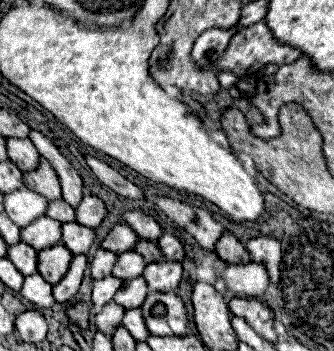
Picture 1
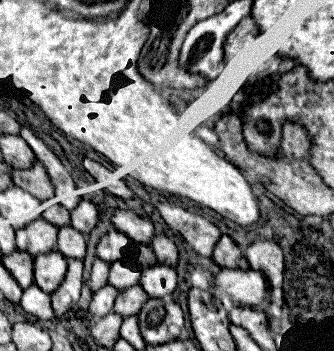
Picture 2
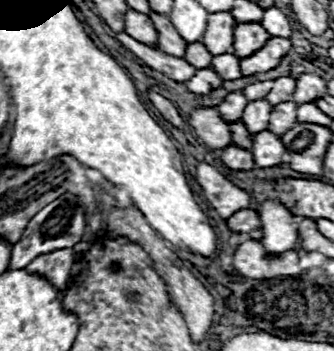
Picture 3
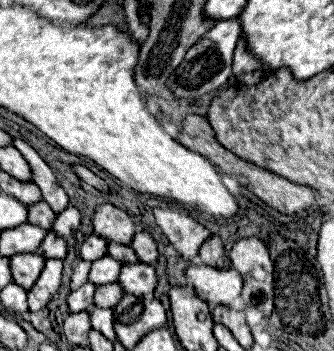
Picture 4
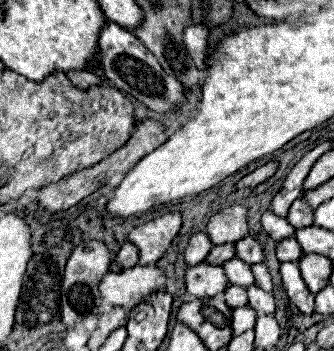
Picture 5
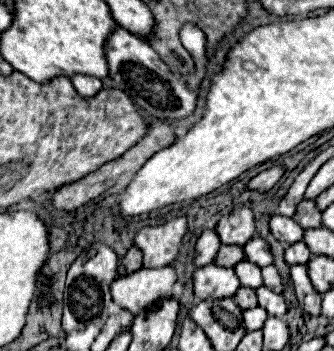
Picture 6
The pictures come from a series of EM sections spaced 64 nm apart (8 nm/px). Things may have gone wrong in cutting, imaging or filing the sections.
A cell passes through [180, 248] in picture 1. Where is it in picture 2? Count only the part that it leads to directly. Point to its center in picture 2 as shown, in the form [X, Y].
[167, 254]

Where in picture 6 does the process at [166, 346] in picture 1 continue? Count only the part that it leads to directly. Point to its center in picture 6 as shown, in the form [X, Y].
[193, 345]

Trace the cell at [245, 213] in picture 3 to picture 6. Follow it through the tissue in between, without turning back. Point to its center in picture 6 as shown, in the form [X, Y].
[133, 260]

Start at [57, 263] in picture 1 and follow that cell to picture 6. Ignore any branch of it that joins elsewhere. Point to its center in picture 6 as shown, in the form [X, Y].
[323, 272]

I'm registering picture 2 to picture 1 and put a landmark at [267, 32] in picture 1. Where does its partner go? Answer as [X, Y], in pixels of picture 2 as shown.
[261, 24]

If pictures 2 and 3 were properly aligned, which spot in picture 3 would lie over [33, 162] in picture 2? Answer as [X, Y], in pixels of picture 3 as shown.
[148, 46]

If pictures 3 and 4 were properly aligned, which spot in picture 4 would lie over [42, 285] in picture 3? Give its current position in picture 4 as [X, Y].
[266, 43]

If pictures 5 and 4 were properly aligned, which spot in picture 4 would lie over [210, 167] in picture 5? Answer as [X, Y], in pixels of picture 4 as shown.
[123, 167]

